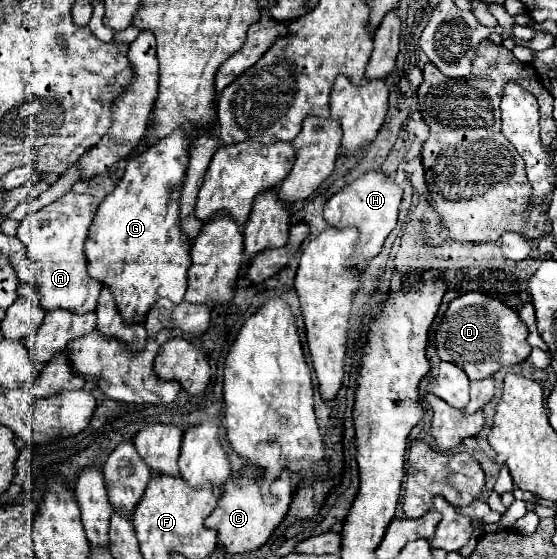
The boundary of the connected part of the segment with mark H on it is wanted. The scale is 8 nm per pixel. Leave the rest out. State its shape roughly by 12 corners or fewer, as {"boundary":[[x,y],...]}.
{"boundary":[[362,173],[324,205],[336,227],[360,229],[352,265],[380,253],[396,227],[402,187]]}

